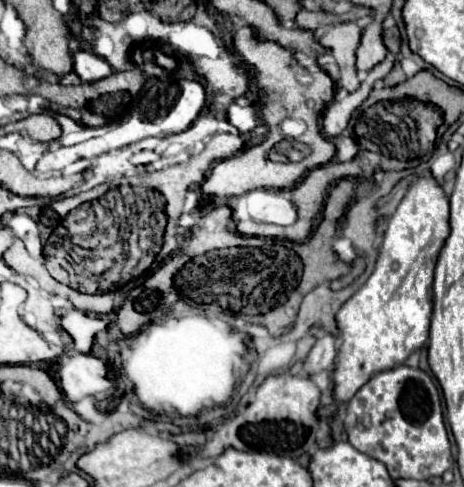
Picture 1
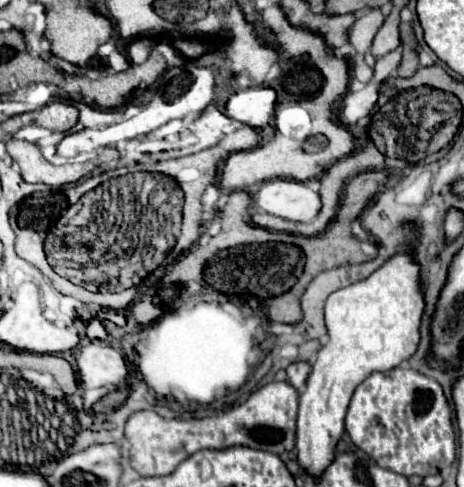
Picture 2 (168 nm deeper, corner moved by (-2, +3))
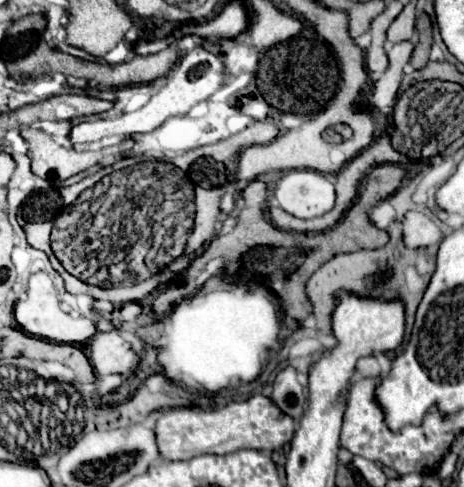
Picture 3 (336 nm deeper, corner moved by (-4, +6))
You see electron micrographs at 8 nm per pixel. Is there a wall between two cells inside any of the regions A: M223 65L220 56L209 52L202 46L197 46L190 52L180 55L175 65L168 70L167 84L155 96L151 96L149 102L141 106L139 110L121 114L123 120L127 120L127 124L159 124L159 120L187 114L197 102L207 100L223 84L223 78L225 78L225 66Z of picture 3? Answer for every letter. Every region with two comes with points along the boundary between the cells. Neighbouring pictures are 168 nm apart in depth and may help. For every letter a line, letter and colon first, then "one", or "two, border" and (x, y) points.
A: one

